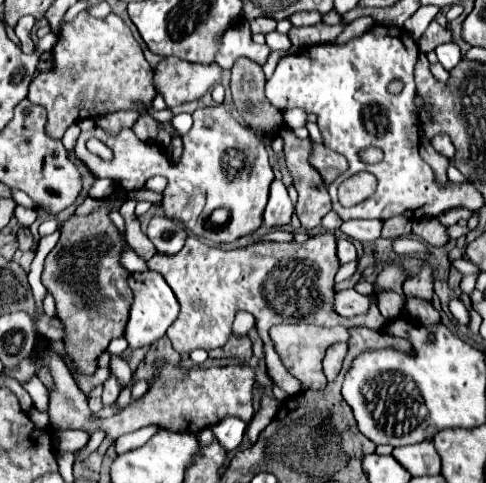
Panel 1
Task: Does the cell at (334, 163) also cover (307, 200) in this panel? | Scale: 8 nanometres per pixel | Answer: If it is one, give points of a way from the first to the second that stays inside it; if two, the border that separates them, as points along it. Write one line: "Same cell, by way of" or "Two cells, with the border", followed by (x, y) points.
Two cells, with the border (313, 143), (313, 152), (310, 156), (310, 164), (313, 164), (318, 169), (318, 172), (322, 175), (322, 178), (325, 180), (325, 183), (327, 185)

